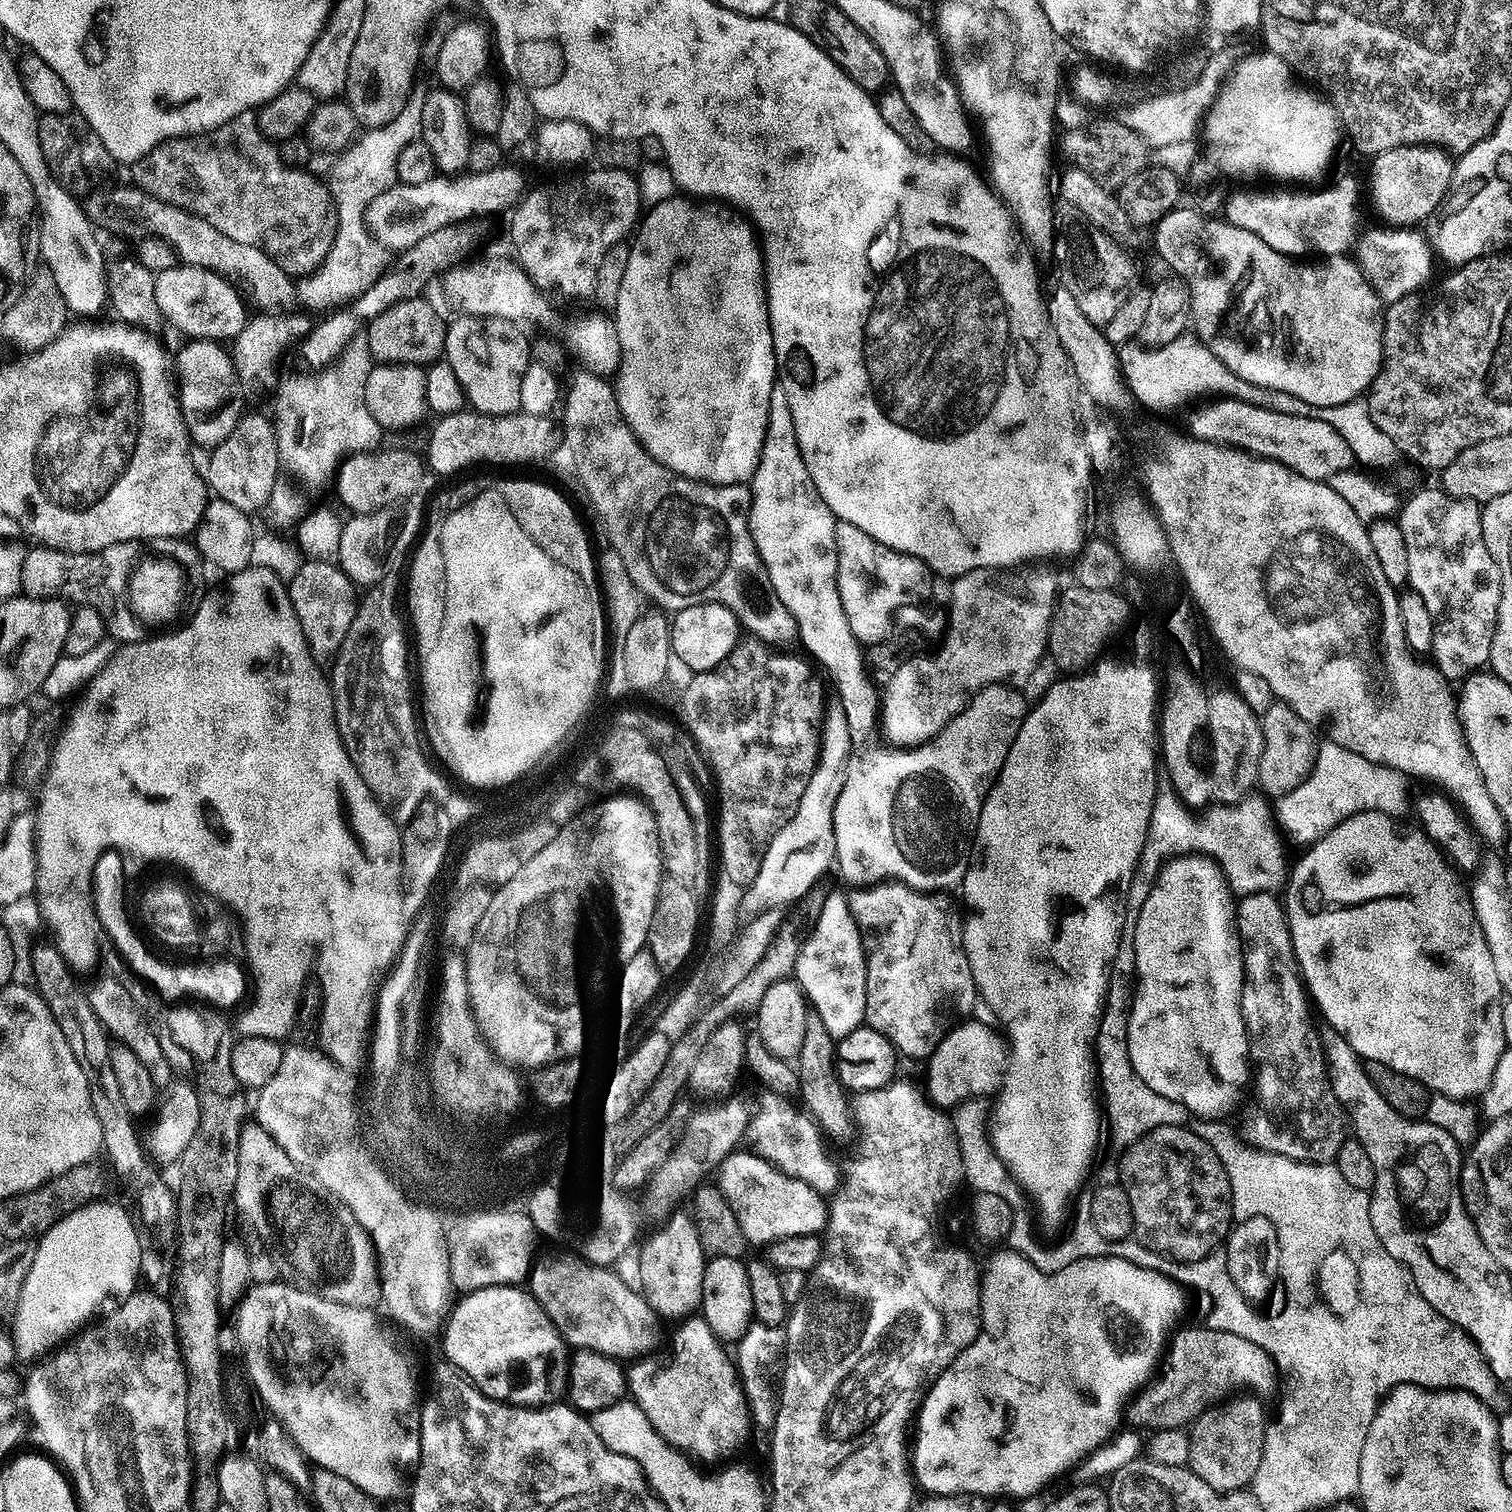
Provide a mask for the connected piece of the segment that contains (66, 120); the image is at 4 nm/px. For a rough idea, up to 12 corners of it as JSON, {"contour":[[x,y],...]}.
{"contour":[[45,112],[38,142],[77,198],[118,168],[79,114]]}

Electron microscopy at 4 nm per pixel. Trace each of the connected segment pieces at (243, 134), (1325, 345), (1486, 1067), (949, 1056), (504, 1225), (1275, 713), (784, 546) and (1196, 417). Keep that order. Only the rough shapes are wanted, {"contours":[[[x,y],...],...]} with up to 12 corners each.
{"contours":[[[255,111],[164,140],[135,187],[262,249],[293,278],[336,204]],[[1177,206],[1156,252],[1238,378],[1311,408],[1363,397],[1381,298]],[[1334,826],[1282,896],[1361,1060],[1467,1101],[1502,985],[1427,831]],[[968,1020],[930,1058],[941,1088],[960,1098],[995,1091],[1008,1050]],[[527,1211],[451,1221],[457,1293],[520,1286],[538,1233]],[[1292,705],[1262,712],[1259,783],[1275,794],[1312,773],[1322,745]],[[782,390],[750,481],[768,556],[824,556],[838,521],[814,486]],[[1220,398],[1191,435],[1328,481],[1346,438],[1309,416]]]}

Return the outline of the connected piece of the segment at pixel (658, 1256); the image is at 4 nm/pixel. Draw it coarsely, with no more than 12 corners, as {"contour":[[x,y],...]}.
{"contour":[[676,1218],[640,1256],[640,1284],[661,1317],[704,1303],[706,1253]]}

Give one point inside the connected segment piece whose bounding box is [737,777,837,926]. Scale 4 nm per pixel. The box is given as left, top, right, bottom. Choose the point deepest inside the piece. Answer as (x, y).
(811, 828)

